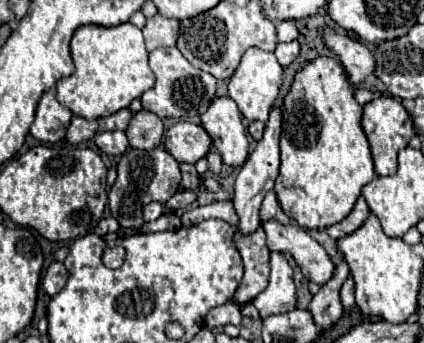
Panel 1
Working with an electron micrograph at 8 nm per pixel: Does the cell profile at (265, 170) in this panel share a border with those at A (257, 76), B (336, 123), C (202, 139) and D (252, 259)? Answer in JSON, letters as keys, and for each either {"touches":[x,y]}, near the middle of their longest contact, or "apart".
{"A":{"touches":[268,115]},"B":{"touches":[279,147]},"C":"apart","D":{"touches":[248,234]}}

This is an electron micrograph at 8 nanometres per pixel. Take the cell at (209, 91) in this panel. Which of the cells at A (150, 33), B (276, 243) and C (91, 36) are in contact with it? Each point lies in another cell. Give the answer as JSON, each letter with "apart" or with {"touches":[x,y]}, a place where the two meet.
{"A":{"touches":[162,46]},"B":"apart","C":{"touches":[152,73]}}

